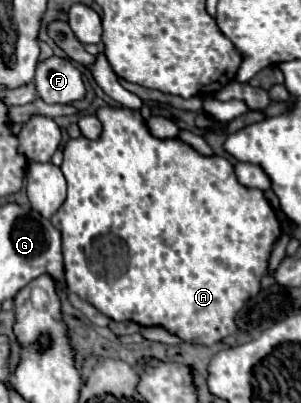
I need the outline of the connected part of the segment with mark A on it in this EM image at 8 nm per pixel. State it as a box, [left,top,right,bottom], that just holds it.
[50,107,282,345]

